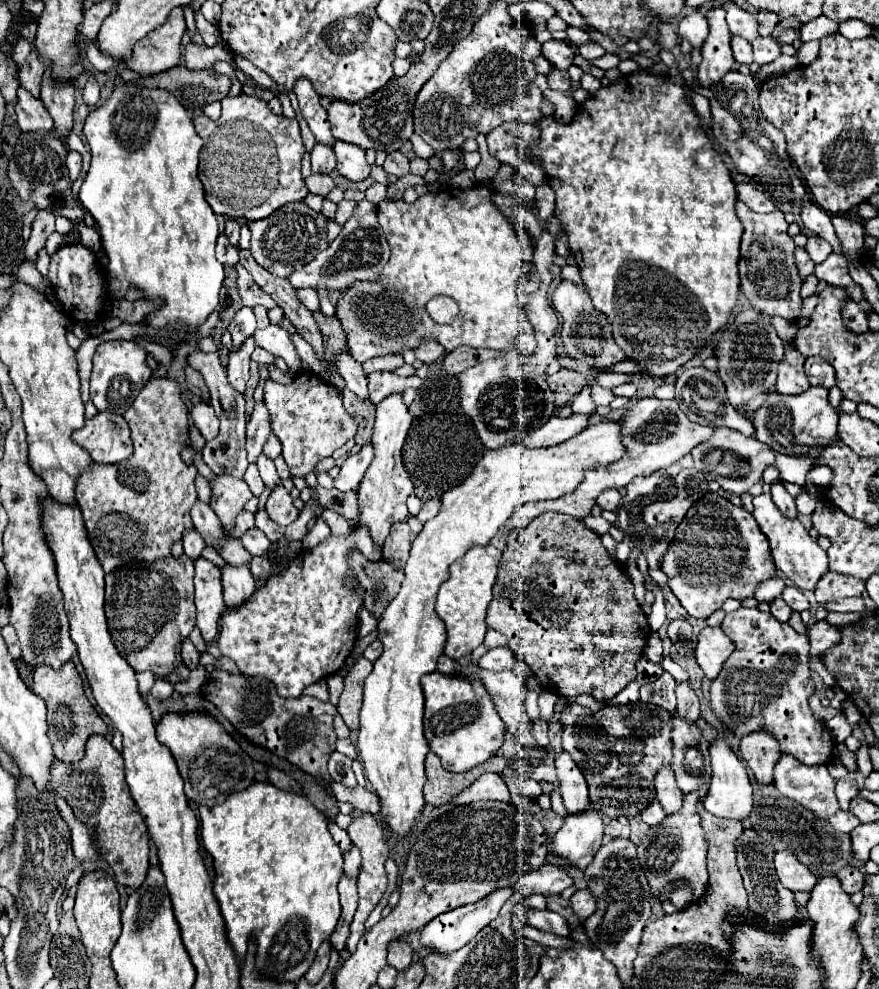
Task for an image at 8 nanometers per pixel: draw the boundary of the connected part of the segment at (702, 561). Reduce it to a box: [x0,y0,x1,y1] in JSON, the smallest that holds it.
[661,492,777,620]

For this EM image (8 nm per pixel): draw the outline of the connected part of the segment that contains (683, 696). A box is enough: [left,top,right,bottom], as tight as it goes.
[677,682,699,722]

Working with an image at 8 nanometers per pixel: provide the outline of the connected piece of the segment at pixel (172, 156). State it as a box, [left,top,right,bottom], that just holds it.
[79,76,225,330]

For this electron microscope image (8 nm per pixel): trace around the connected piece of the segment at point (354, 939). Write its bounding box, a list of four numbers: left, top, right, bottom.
[347,814,389,954]

